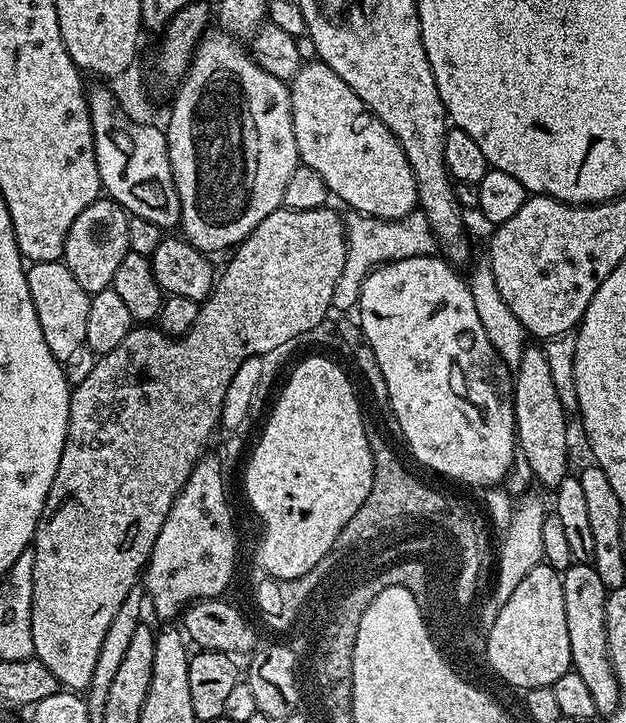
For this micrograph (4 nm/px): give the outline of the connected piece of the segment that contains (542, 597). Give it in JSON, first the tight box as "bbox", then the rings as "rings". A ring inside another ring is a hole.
{"bbox":[487,562,572,688],"rings":[[[541,562],[518,582],[514,594],[502,606],[498,618],[494,618],[494,626],[487,629],[487,667],[492,667],[512,688],[551,688],[562,674],[572,668],[570,654],[570,630],[566,630],[566,602],[562,602],[562,576],[551,565]]]}

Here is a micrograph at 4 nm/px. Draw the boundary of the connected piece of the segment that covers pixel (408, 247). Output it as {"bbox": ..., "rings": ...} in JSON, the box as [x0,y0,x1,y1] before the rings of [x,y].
{"bbox":[332,210,437,314],"rings":[[[351,210],[343,213],[344,233],[346,234],[346,266],[338,274],[338,283],[334,285],[332,308],[340,314],[357,307],[360,302],[360,288],[364,279],[382,264],[389,264],[402,258],[430,256],[437,251],[436,236],[430,230],[426,214],[419,210],[404,216],[401,220],[379,220],[373,216],[363,216]]]}

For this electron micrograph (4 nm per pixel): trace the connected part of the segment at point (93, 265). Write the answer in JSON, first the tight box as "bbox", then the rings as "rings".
{"bbox":[62,198,130,294],"rings":[[[97,198],[78,218],[66,234],[62,263],[68,267],[70,274],[78,278],[78,286],[89,294],[101,292],[112,287],[114,273],[124,260],[129,259],[130,226],[129,213],[121,204],[111,198]]]}

